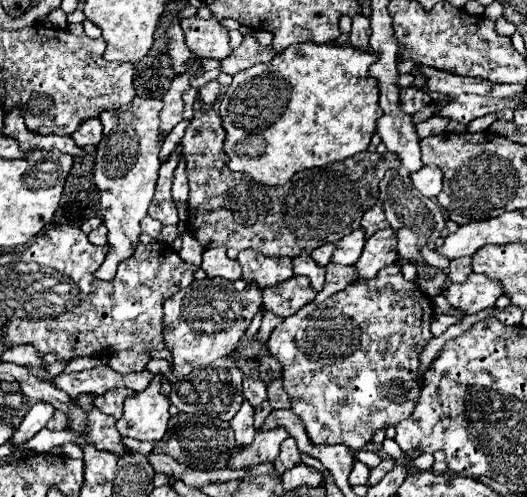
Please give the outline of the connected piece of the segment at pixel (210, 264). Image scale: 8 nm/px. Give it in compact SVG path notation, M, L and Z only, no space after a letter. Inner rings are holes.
M223 246L217 248L207 248L203 252L203 262L201 268L209 278L223 278L223 280L239 280L241 278L241 268L237 260L227 258L227 252Z

